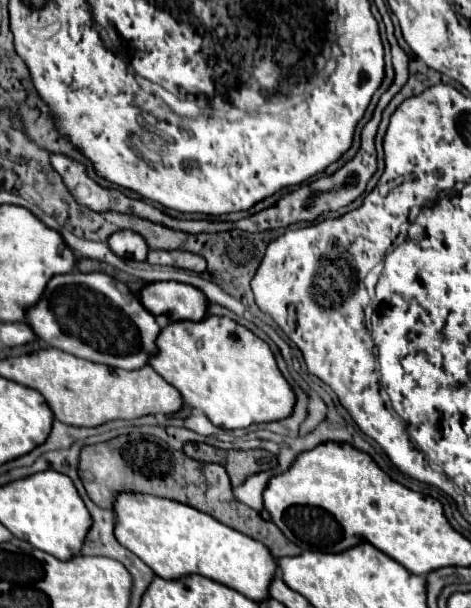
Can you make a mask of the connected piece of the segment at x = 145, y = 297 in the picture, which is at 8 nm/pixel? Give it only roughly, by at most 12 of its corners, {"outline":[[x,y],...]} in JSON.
{"outline":[[149,283],[141,303],[173,321],[201,321],[209,299],[193,285]]}

